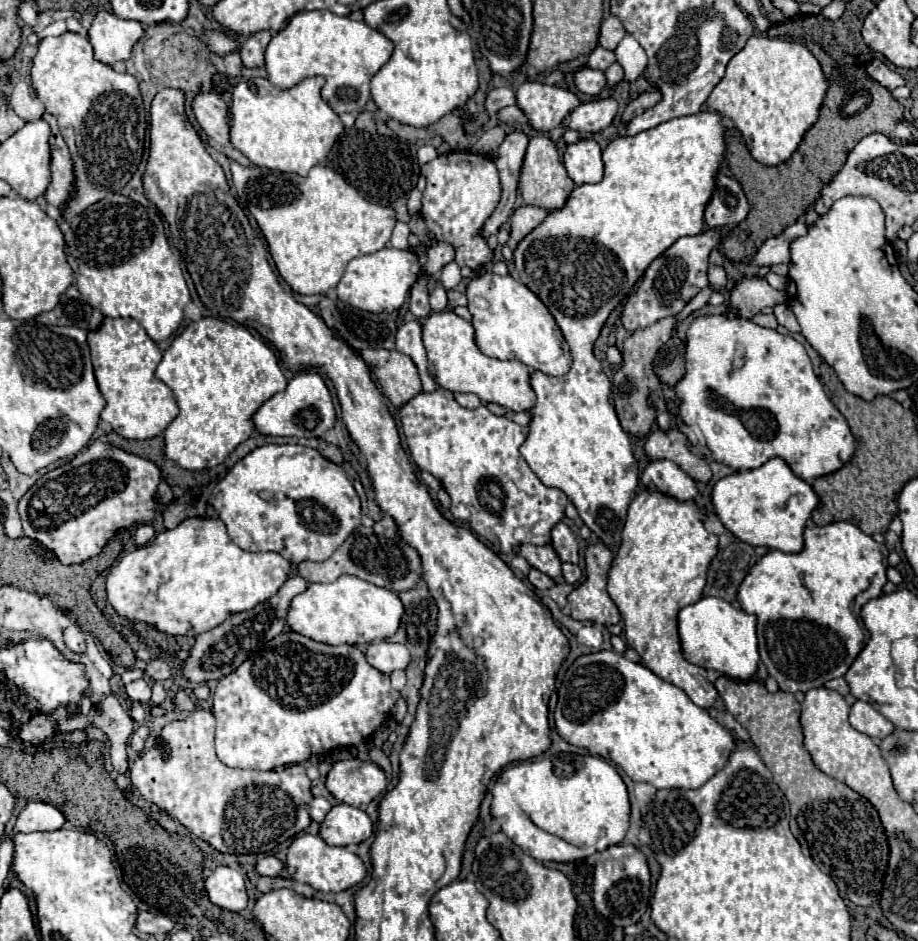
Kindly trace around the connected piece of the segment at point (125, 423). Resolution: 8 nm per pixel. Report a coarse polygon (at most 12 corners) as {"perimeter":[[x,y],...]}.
{"perimeter":[[132,318],[88,332],[102,420],[128,440],[178,416],[162,352]]}

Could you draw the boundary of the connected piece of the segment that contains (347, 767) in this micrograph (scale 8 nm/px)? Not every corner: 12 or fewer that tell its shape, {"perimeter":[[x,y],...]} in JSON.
{"perimeter":[[340,760],[326,778],[330,794],[366,806],[386,788],[384,770]]}

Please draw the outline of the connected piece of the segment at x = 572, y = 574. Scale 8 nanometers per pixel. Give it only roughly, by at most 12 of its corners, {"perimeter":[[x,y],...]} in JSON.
{"perimeter":[[562,564],[564,580],[576,584],[582,570],[576,564]]}

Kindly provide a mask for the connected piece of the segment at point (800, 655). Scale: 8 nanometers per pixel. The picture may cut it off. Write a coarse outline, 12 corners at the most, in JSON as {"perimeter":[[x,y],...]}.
{"perimeter":[[808,526],[738,586],[782,692],[848,672],[888,548]]}

